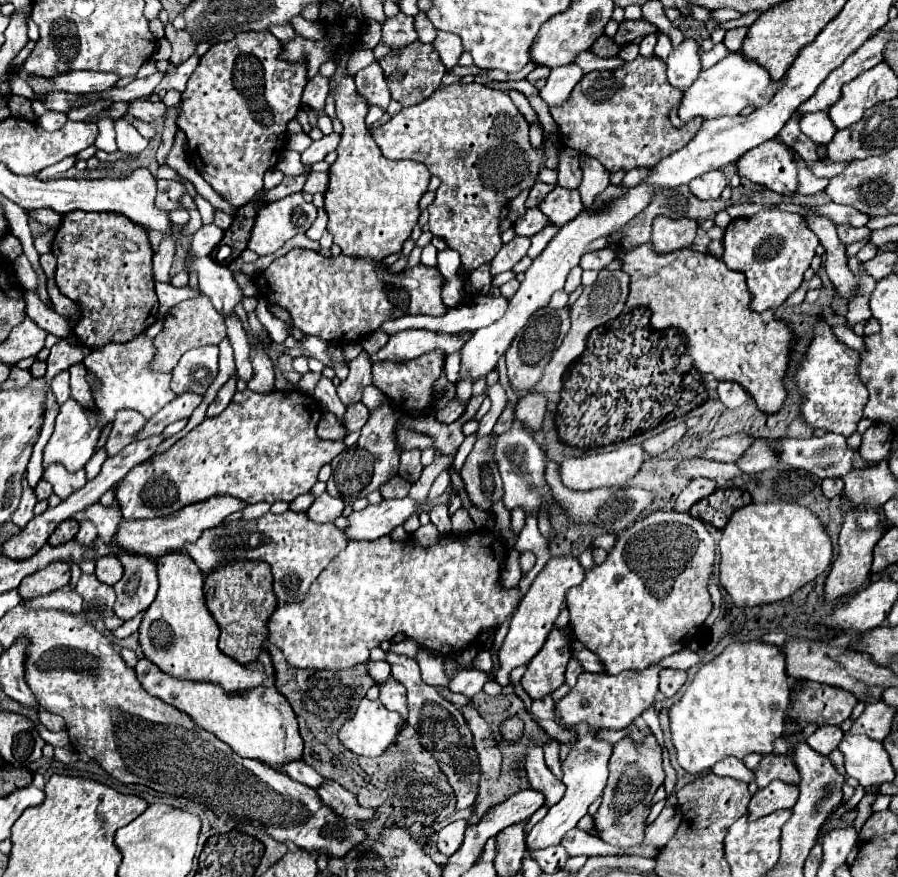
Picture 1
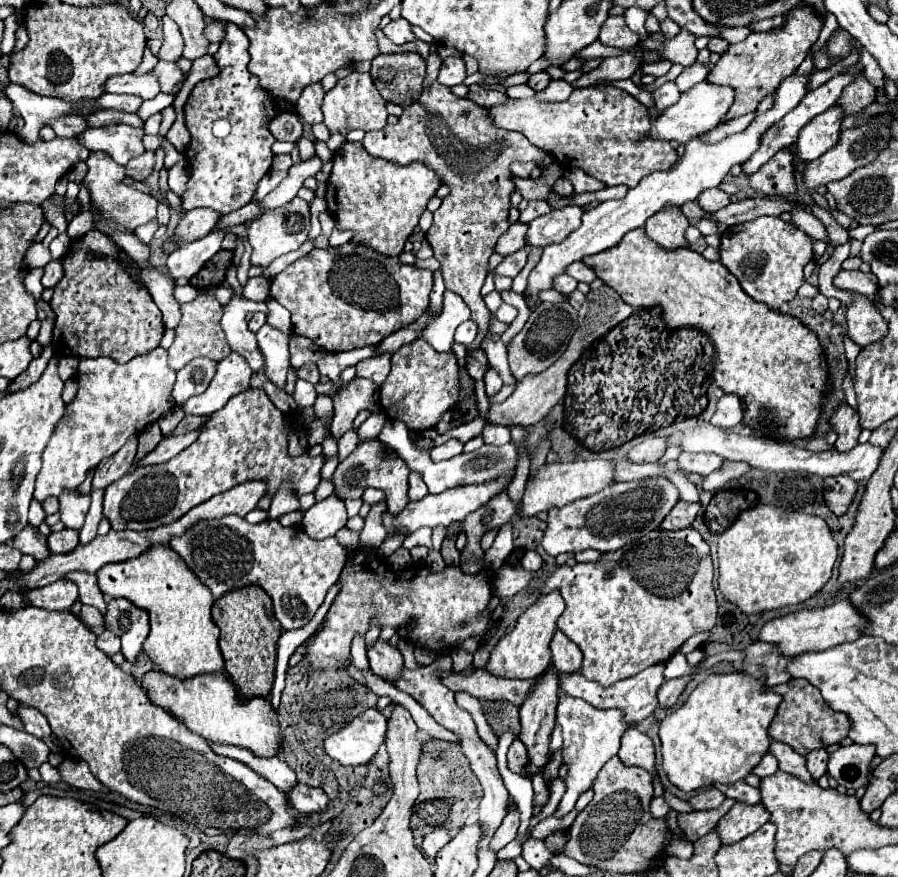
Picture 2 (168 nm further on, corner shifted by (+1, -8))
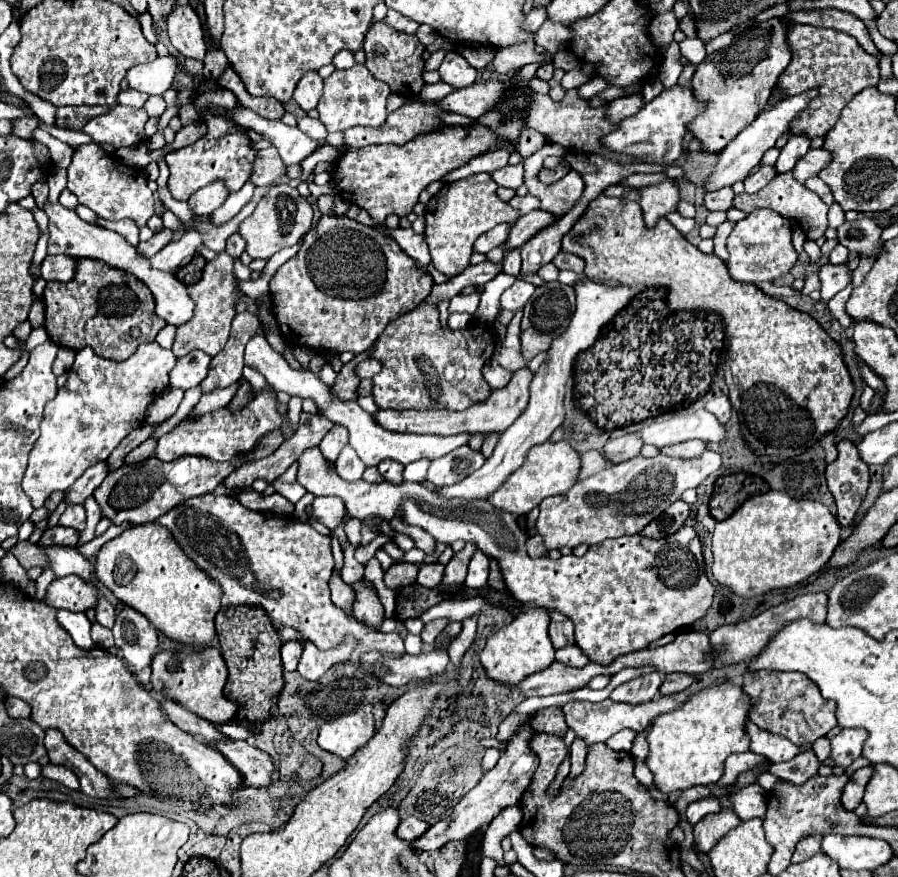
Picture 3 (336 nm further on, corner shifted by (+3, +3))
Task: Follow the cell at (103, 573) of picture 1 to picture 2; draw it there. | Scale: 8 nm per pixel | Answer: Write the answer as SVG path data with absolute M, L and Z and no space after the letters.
M154 545L140 557L108 563L98 569L98 587L104 595L116 599L130 599L136 607L148 611L150 635L144 643L144 653L154 665L174 677L194 677L198 673L222 673L224 661L218 649L220 631L212 623L210 609L214 595L208 587L186 567L180 555L170 545Z

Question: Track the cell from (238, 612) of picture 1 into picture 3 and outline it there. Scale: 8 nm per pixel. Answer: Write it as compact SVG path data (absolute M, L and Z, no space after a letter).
M234 606L220 610L216 614L216 632L220 640L220 652L230 672L224 694L234 694L234 702L240 706L240 718L250 718L250 722L262 726L270 716L270 708L276 704L278 692L284 686L280 660L282 644L278 632L268 614L256 606Z

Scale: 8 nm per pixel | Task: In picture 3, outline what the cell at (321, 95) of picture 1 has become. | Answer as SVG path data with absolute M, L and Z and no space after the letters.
M310 72L304 74L304 78L298 82L296 90L294 90L294 100L296 104L308 112L312 108L316 108L318 100L322 96L322 78L318 76L318 72Z

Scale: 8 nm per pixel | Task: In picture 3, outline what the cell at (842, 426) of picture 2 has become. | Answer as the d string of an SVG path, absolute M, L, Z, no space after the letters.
M840 440L836 448L838 458L826 466L826 480L838 506L836 516L840 526L850 526L862 498L866 496L870 474L850 440Z

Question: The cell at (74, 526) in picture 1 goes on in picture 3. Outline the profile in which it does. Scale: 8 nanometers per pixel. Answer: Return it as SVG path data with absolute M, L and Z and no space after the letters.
M52 526L44 530L40 546L76 546L78 544L78 532L70 530L66 526Z

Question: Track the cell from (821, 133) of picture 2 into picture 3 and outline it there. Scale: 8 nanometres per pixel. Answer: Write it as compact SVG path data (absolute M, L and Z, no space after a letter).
M790 134L786 146L780 150L780 158L776 162L776 170L778 172L788 172L794 168L794 164L810 150L812 138L806 136L798 136L798 134Z

